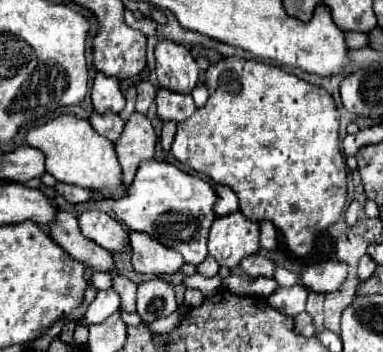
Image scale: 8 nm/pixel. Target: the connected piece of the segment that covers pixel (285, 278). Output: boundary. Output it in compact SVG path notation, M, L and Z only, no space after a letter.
M277 268L275 280L277 280L279 286L293 286L293 284L299 282L299 274L295 274L295 272L287 270L287 268Z

